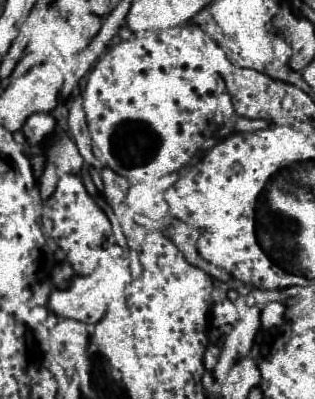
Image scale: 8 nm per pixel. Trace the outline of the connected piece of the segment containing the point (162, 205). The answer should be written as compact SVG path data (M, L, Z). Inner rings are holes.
M148 183L132 185L128 191L128 197L126 197L126 203L134 211L148 215L152 219L164 219L168 215L168 203L164 199L164 193L150 187Z

